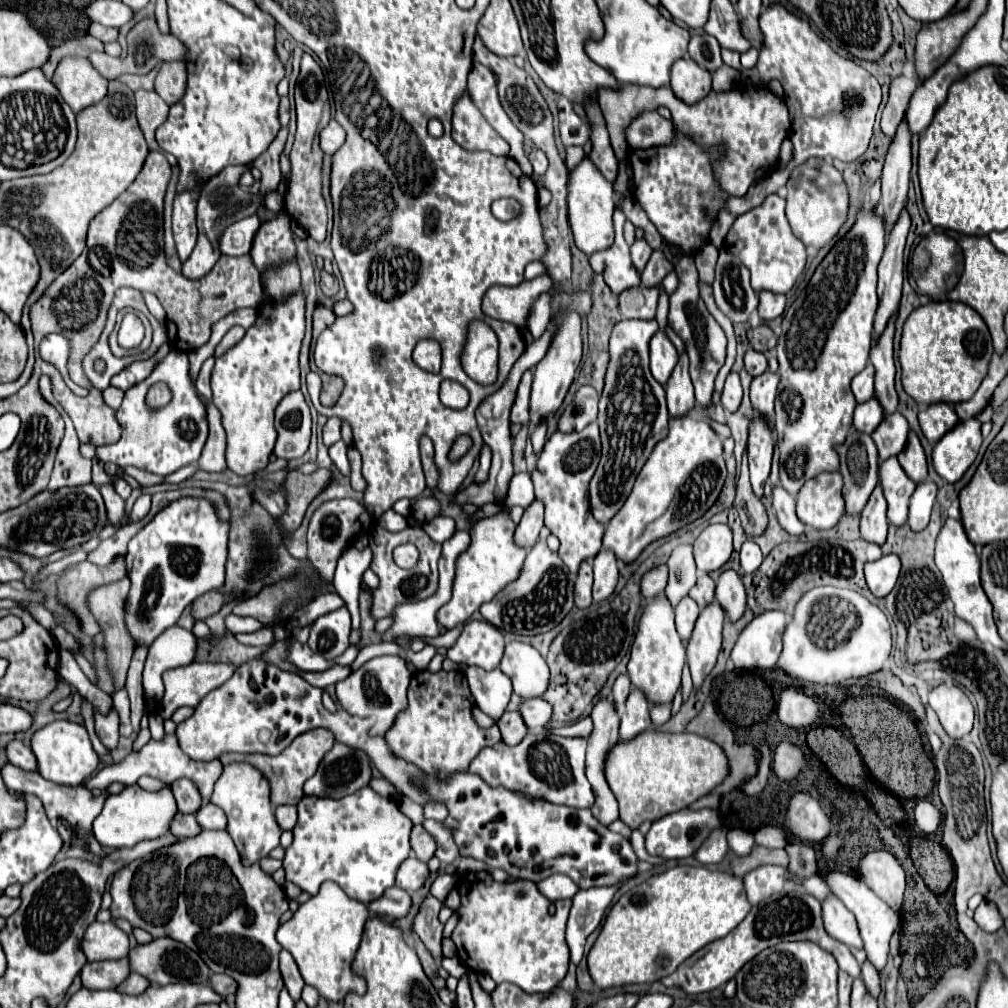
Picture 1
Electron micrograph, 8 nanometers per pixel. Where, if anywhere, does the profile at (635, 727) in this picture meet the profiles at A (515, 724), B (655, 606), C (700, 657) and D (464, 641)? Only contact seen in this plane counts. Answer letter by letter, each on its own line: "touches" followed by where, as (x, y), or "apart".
A: apart
B: touches (643, 695)
C: apart
D: apart

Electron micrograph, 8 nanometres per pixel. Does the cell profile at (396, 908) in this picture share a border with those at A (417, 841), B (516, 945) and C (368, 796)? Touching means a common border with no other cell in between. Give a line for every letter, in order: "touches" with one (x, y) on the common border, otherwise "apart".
A: apart
B: apart
C: touches (381, 895)

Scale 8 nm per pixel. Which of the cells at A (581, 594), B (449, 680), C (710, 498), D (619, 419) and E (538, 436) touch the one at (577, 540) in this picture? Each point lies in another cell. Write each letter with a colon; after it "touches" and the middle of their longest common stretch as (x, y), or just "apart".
A: touches (580, 564)
B: apart
C: touches (602, 536)
D: touches (593, 475)
E: touches (542, 448)

